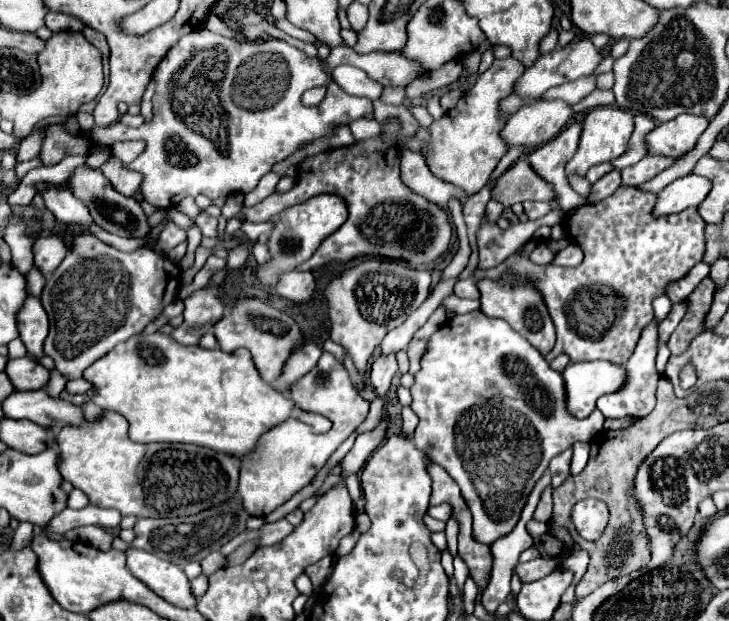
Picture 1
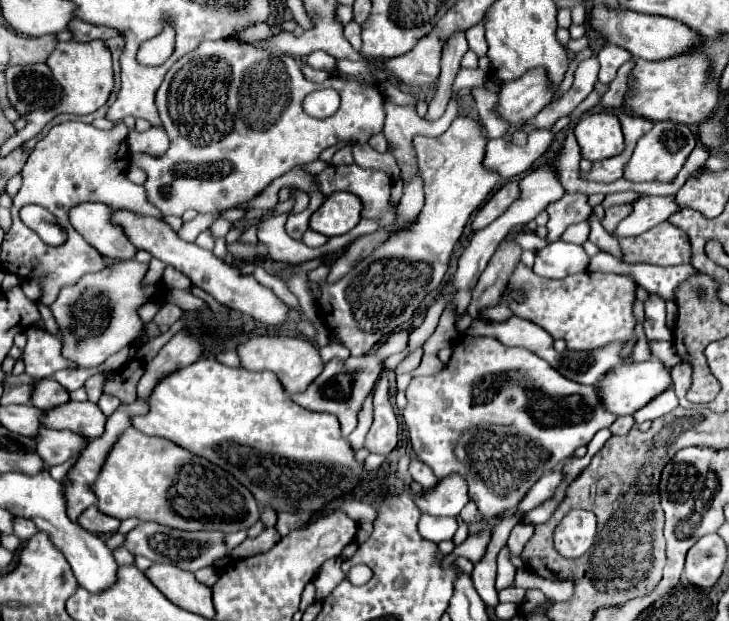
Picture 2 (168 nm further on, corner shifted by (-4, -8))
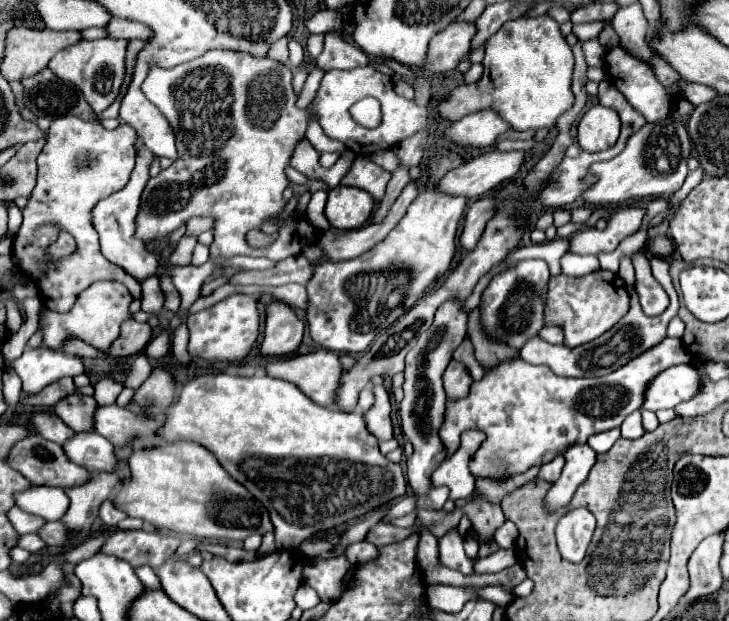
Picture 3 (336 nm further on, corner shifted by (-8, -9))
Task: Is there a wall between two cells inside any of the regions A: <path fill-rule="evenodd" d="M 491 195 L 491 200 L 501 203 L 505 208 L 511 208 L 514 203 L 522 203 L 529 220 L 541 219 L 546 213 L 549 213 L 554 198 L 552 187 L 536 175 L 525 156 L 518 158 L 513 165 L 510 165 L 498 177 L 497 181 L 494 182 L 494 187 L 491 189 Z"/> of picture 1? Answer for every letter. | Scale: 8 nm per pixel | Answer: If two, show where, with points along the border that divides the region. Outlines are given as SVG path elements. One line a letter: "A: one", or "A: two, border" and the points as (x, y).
A: two, border (522, 203), (536, 200), (552, 203)

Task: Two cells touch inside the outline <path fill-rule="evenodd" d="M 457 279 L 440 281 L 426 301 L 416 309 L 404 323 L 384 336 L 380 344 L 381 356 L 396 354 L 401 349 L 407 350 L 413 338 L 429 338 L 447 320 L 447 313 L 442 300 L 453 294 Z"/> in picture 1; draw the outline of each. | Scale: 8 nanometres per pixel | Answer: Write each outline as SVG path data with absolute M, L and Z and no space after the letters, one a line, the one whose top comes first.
M455 278L444 282L440 281L430 296L426 298L426 301L409 315L408 319L404 320L404 323L400 324L393 331L388 332L380 344L380 349L382 349L381 356L396 354L401 349L407 350L408 344L410 344L418 329L422 328L430 315L434 313L434 310L442 304L442 300L453 294L453 288L456 282L457 279Z
M440 304L439 307L434 310L434 313L430 315L426 323L422 326L421 329L418 329L418 332L414 334L414 338L429 338L434 332L439 329L443 323L447 320L447 313L445 312L445 306Z

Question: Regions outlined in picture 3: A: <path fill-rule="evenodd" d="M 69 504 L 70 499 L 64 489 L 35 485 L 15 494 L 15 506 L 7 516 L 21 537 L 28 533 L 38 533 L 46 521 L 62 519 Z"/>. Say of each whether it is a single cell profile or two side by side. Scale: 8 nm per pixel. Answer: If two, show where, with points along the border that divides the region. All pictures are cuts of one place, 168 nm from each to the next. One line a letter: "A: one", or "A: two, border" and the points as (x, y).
A: two, border (15, 506), (17, 505), (25, 511), (39, 515), (46, 520)

